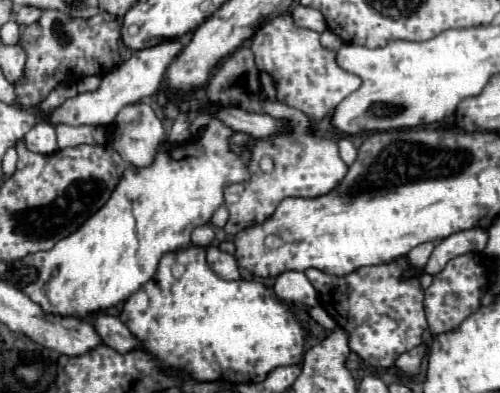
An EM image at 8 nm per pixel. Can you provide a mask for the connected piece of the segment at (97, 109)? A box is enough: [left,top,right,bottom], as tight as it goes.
[50,39,186,125]

